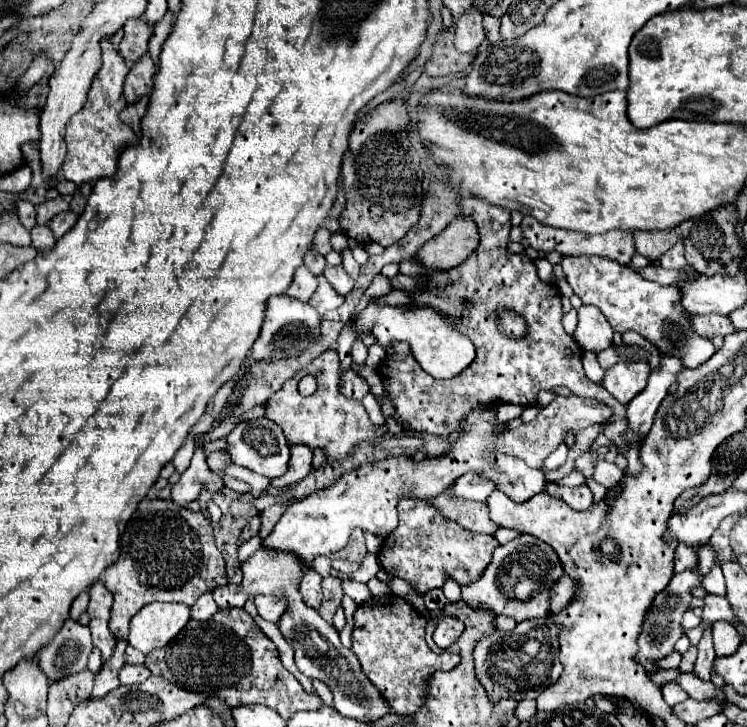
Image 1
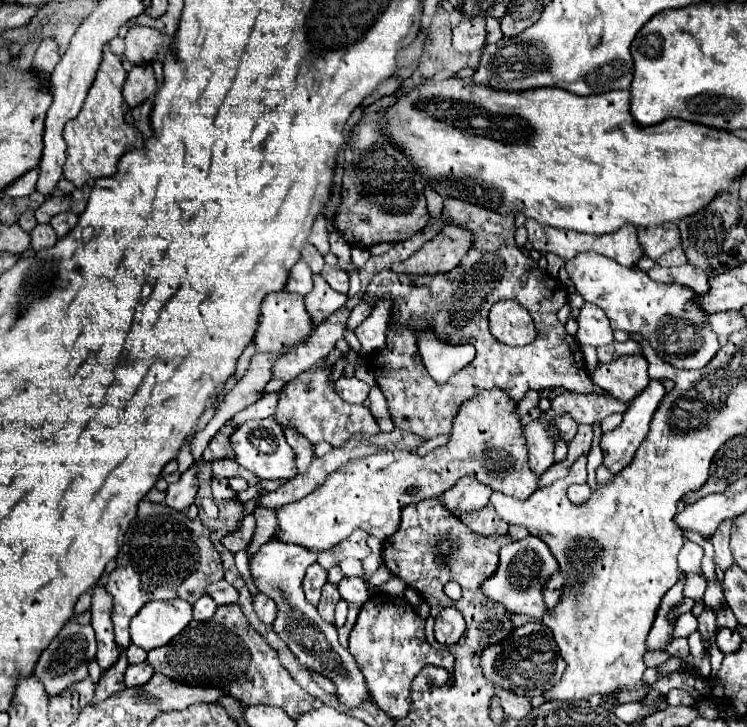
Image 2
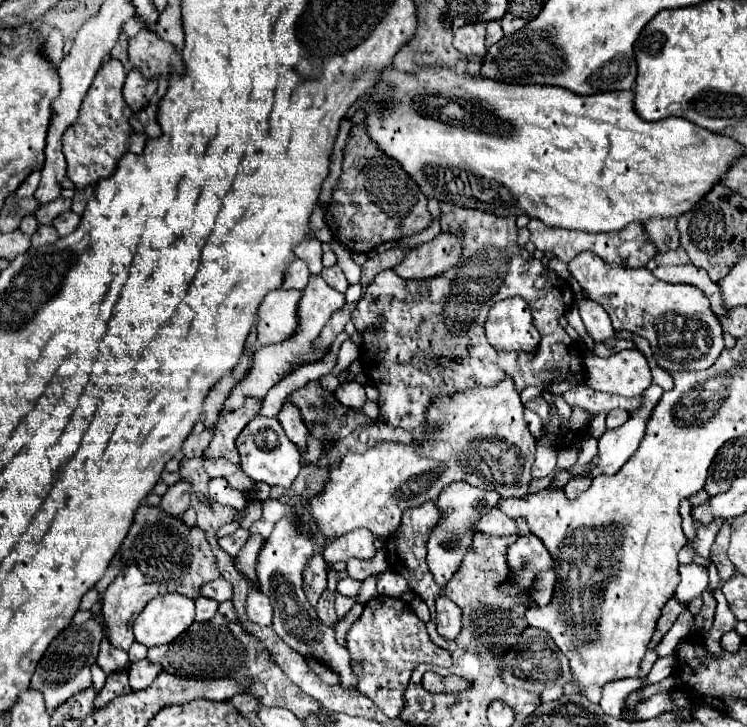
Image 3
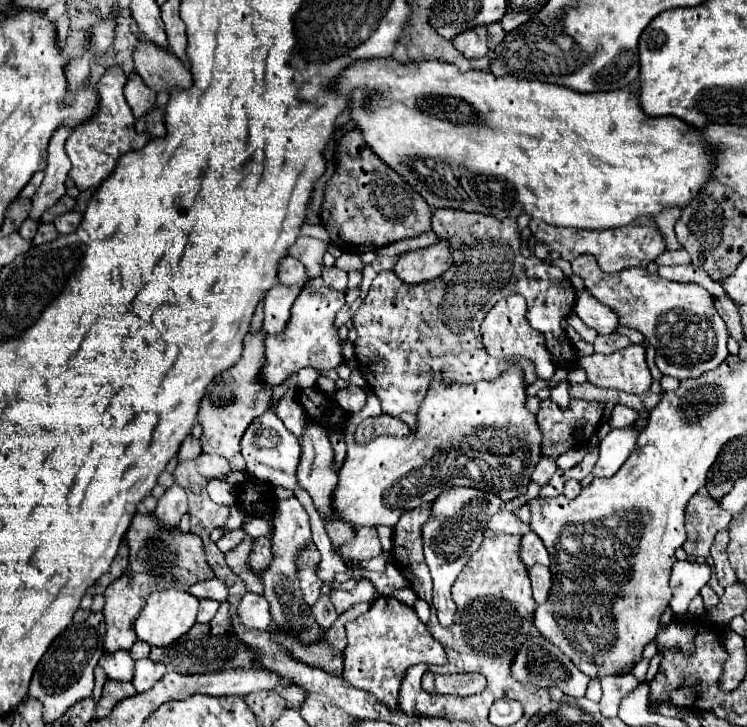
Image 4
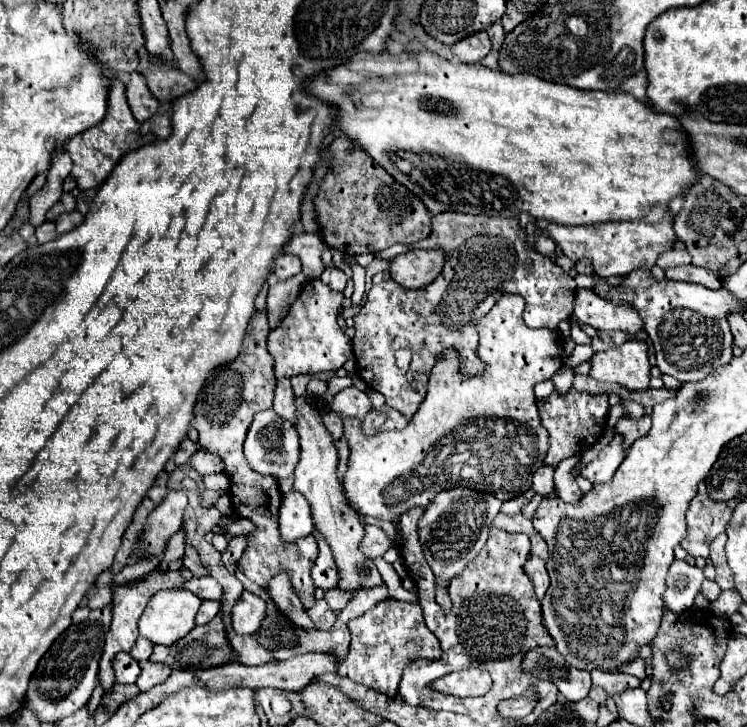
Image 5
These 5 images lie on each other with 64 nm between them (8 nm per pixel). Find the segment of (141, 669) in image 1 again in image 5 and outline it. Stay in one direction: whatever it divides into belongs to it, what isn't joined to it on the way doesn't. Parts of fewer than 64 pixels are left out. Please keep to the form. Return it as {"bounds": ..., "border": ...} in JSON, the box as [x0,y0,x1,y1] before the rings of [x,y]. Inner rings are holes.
{"bounds":[136,660,172,692],"border":[[[150,660],[140,662],[140,666],[142,666],[142,674],[136,680],[136,686],[140,688],[140,692],[146,692],[152,686],[164,682],[170,676],[170,672],[172,672],[170,666],[166,666],[166,664],[154,664]]]}

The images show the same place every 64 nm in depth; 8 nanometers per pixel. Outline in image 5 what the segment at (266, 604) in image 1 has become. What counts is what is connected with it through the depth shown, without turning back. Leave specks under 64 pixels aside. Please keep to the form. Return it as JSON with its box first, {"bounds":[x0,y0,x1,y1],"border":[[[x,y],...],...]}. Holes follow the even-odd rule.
{"bounds":[232,590,266,634],"border":[[[244,590],[236,606],[232,608],[234,630],[238,634],[254,634],[258,632],[258,626],[262,626],[262,618],[266,618],[266,602]]]}

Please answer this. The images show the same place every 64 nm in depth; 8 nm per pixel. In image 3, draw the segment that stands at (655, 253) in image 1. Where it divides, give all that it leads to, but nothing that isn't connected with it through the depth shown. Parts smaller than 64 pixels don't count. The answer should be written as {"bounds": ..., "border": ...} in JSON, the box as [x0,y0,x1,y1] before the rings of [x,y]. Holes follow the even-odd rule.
{"bounds":[644,218,680,252],"border":[[[654,218],[646,222],[644,232],[656,244],[656,252],[668,252],[680,246],[680,234],[676,230],[676,218]]]}

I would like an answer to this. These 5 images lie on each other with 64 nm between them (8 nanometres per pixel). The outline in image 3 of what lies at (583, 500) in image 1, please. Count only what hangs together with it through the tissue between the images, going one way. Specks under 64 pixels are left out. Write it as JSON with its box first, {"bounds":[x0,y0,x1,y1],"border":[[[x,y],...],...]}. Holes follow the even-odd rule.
{"bounds":[564,478,590,498],"border":[[[582,478],[582,480],[570,480],[564,486],[564,492],[568,498],[578,498],[578,494],[582,494],[586,488],[590,488],[590,478]]]}

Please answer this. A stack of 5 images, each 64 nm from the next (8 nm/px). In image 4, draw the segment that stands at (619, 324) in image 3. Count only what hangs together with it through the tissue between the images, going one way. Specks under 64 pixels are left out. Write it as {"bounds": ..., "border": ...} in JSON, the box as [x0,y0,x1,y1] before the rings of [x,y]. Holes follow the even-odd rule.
{"bounds":[572,254,728,380],"border":[[[592,254],[572,260],[572,270],[582,278],[586,290],[618,314],[620,326],[644,334],[646,342],[656,348],[656,366],[662,374],[678,380],[696,378],[714,370],[728,356],[728,328],[718,316],[712,296],[698,284],[680,284],[650,274],[646,268],[628,268],[618,274],[606,274]]]}

